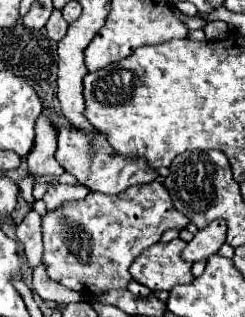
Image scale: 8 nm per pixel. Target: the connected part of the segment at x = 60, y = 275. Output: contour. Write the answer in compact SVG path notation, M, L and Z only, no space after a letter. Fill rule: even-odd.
M150 182L150 184L140 184L124 190L118 196L106 196L100 192L88 192L86 198L78 202L66 202L60 208L46 212L42 216L42 236L44 236L44 256L42 264L46 266L46 272L52 280L58 284L76 290L84 296L88 294L100 294L106 290L114 288L126 288L128 282L132 280L128 268L130 264L152 244L160 240L160 236L170 230L170 228L186 228L188 218L178 212L172 206L170 194L162 182Z

